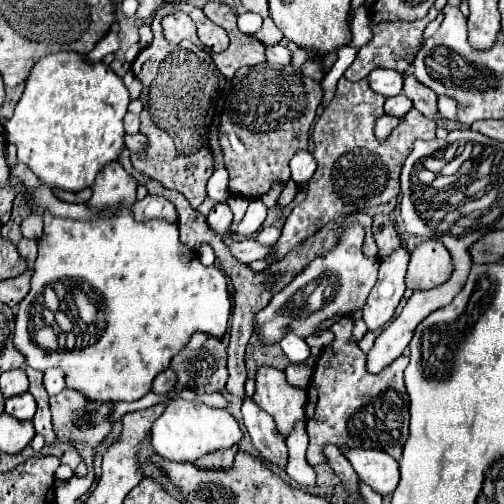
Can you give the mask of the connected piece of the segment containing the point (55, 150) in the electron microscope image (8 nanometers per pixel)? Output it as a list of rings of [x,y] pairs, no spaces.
[[[75,52],[49,54],[33,66],[25,92],[15,106],[15,114],[5,124],[5,138],[17,146],[17,158],[29,166],[43,184],[67,192],[79,192],[93,184],[99,170],[109,162],[119,160],[119,154],[125,148],[123,116],[127,114],[129,100],[129,90],[123,80],[103,62],[91,64]]]

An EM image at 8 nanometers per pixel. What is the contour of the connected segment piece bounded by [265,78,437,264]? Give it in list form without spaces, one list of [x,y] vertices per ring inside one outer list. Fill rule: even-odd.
[[[345,78],[339,80],[333,102],[323,110],[313,128],[313,158],[317,162],[317,170],[309,180],[307,198],[293,208],[281,230],[281,238],[273,244],[271,256],[265,260],[267,264],[287,256],[287,252],[303,244],[303,240],[323,228],[323,224],[329,224],[343,214],[361,212],[361,198],[365,210],[385,204],[399,194],[399,172],[407,154],[411,152],[413,142],[419,138],[435,138],[437,124],[413,108],[391,132],[391,136],[387,136],[385,142],[379,142],[375,136],[375,122],[379,116],[385,116],[383,104],[385,98],[369,88],[367,78],[359,82],[349,82]]]

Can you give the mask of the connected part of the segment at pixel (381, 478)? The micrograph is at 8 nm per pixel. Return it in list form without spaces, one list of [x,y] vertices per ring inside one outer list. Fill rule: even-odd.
[[[341,448],[341,452],[353,464],[359,478],[377,494],[393,494],[399,484],[399,464],[387,452],[365,448]]]

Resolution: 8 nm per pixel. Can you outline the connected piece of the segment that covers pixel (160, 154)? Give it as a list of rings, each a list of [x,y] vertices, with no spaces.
[[[185,2],[165,4],[153,18],[153,42],[151,46],[143,48],[141,54],[131,64],[131,72],[143,84],[143,92],[139,100],[143,102],[141,112],[141,132],[149,138],[149,146],[143,154],[131,154],[133,168],[149,178],[161,182],[165,188],[179,190],[193,208],[207,198],[207,180],[213,174],[213,150],[209,148],[207,134],[209,134],[209,114],[213,110],[213,102],[219,96],[221,89],[226,86],[226,78],[213,64],[209,52],[201,50],[193,42],[183,40],[181,44],[173,46],[163,36],[161,20],[167,14],[185,12],[193,18],[195,26],[199,26],[199,40],[209,50],[225,50],[229,38],[223,28],[203,16],[201,8],[195,8]]]

